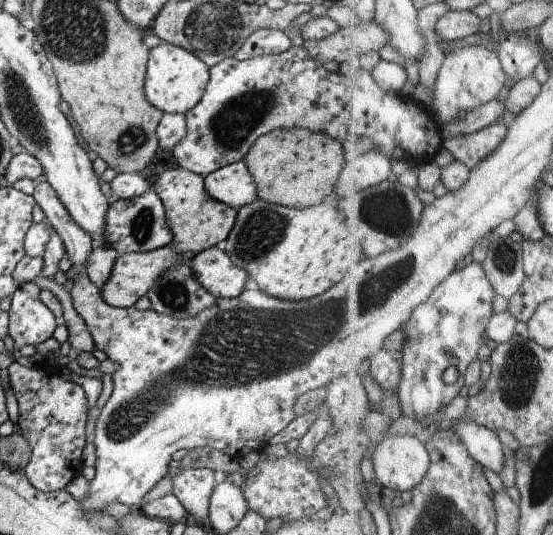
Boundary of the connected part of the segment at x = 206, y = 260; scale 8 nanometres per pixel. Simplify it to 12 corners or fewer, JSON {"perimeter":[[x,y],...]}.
{"perimeter":[[222,246],[190,256],[195,279],[216,298],[249,286]]}

